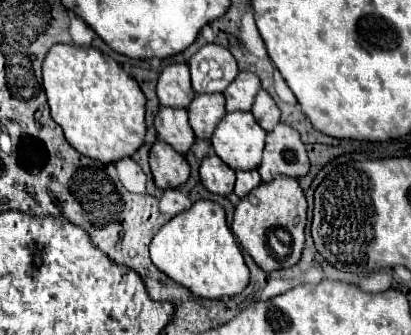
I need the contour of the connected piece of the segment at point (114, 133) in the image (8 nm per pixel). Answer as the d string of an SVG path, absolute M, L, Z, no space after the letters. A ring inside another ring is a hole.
M65 43L53 45L43 61L43 89L47 93L53 121L63 129L65 139L71 143L71 147L77 149L81 155L103 163L115 163L117 159L131 157L143 145L145 95L139 89L137 81L129 77L115 59L103 55L99 49Z

